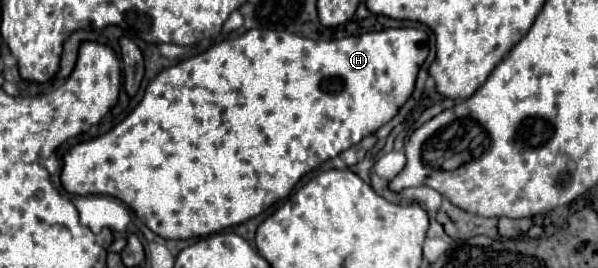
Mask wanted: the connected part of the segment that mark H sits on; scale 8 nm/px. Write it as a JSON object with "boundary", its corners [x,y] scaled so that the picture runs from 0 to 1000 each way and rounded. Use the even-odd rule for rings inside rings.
{"boundary":[[[649,104],[639,119],[615,119],[605,134],[582,134],[572,146],[522,149],[505,142],[495,127],[485,127],[478,112],[420,108],[405,134],[395,134],[388,149],[375,149],[368,164],[358,164],[344,194],[304,224],[294,246],[284,246],[271,261],[244,328],[244,351],[237,381],[184,493],[154,515],[147,530],[127,537],[120,560],[110,567],[104,590],[104,642],[100,679],[110,716],[117,724],[177,724],[204,746],[211,769],[217,769],[227,806],[264,881],[271,888],[294,888],[294,896],[314,896],[328,881],[348,881],[358,866],[368,866],[375,851],[405,836],[425,806],[431,806],[438,784],[455,769],[458,754],[472,746],[485,724],[492,687],[498,672],[532,627],[538,604],[562,590],[569,567],[582,560],[585,537],[599,537],[609,507],[625,500],[635,470],[652,455],[666,403],[686,366],[696,306],[696,276],[702,246],[709,239],[716,209],[716,134],[709,112],[699,104]]]}

